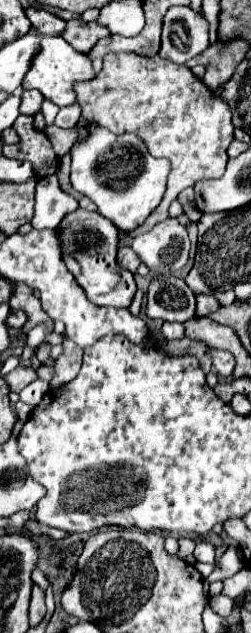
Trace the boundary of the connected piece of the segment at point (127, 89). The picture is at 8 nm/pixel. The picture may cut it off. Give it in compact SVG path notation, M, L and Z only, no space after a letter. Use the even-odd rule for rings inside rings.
M107 52L103 56L103 70L85 82L75 82L77 104L81 106L81 118L93 120L99 126L115 132L115 134L135 134L139 136L147 150L157 158L167 158L171 162L171 172L167 176L167 190L161 204L151 212L145 220L143 228L131 232L131 236L149 232L155 224L167 218L169 204L177 198L183 188L195 186L195 182L205 178L219 178L225 172L227 164L227 148L233 142L233 122L231 122L231 108L229 104L213 94L193 72L183 64L173 64L161 56L141 56L141 54L125 54L125 52Z

